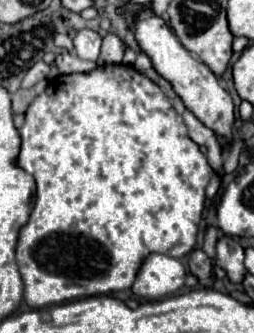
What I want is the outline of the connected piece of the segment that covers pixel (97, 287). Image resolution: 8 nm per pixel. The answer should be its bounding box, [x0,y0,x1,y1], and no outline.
[17,63,213,309]

